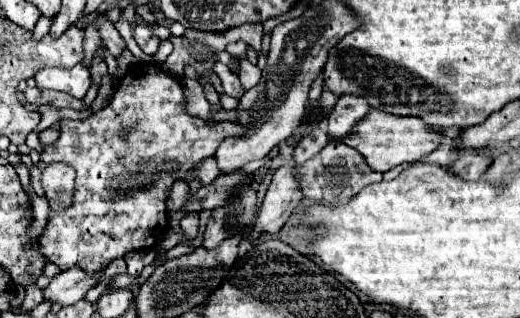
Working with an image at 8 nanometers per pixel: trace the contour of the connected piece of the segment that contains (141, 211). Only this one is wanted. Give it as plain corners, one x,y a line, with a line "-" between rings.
139,65
121,77
111,101
101,111
83,121
59,121
61,137
53,145
43,145
39,165
29,169
31,185
41,197
43,189
37,187
41,167
63,161
77,171
73,205
49,217
41,235
39,251
51,263
63,271
77,265
93,275
127,251
147,249
145,237
165,231
165,201
173,183
183,179
197,161
215,155
225,137
247,131
231,121
207,125
183,111
183,99
183,87
175,77
157,65

